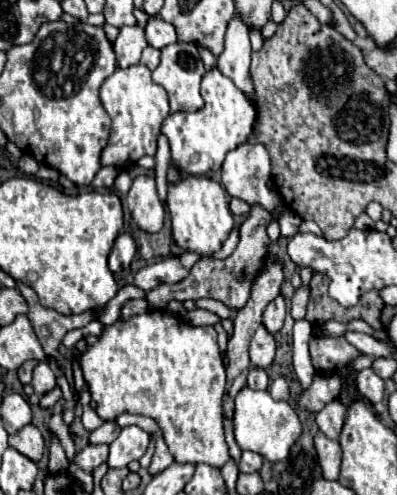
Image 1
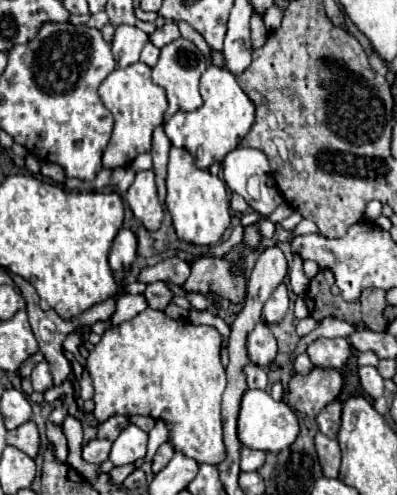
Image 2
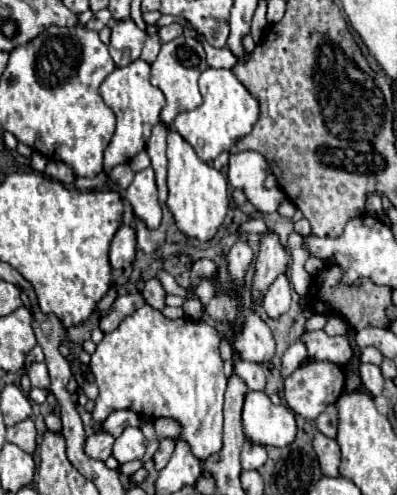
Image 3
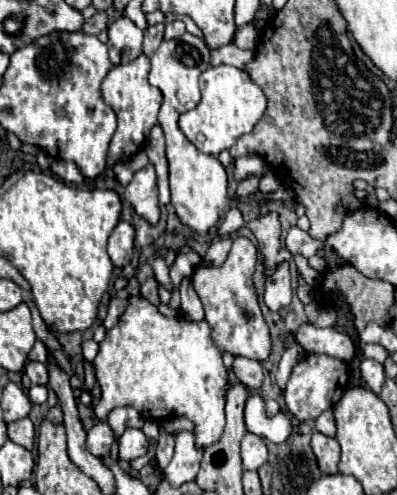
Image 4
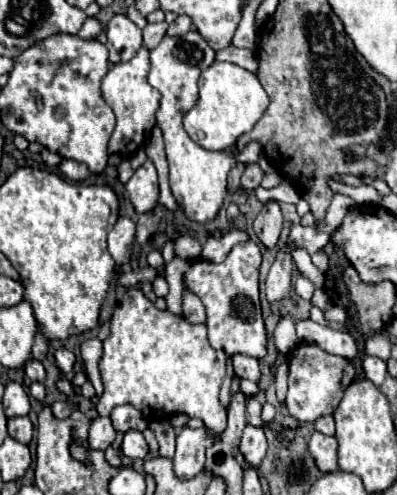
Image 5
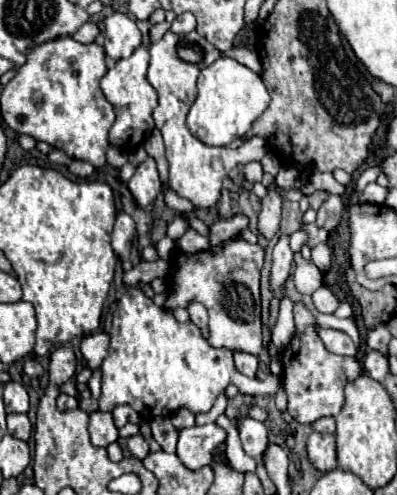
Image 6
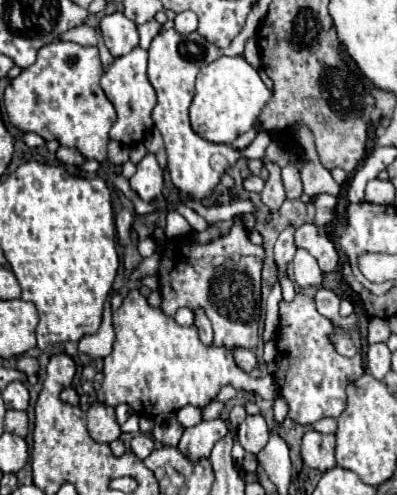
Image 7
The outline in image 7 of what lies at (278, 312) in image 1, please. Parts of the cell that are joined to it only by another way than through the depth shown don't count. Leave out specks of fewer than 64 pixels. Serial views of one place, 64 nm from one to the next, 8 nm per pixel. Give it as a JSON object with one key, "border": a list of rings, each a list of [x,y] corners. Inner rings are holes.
{"border":[[[290,226],[290,228],[286,228],[278,236],[278,240],[274,244],[274,260],[276,260],[276,268],[278,268],[280,274],[286,272],[288,262],[292,262],[292,258],[294,258],[294,252],[296,252],[296,246],[294,246],[294,228]]]}

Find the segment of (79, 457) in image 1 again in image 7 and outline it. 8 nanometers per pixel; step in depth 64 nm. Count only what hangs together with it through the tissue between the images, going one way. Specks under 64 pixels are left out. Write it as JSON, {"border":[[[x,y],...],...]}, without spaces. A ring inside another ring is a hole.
{"border":[[[96,402],[88,410],[88,432],[96,442],[114,442],[118,440],[120,426],[116,424],[114,408],[108,408],[102,402]]]}

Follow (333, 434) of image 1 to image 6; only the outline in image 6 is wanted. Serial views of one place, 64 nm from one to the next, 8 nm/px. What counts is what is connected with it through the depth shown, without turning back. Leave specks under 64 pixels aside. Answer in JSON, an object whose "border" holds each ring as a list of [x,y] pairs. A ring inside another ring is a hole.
{"border":[[[320,418],[312,426],[316,432],[322,432],[322,434],[334,434],[336,432],[336,420],[334,418]]]}

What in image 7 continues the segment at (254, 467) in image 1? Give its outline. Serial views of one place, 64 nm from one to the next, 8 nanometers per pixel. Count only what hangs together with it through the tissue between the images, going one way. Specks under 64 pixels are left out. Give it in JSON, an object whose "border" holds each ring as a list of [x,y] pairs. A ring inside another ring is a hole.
{"border":[[[246,416],[246,420],[238,426],[238,438],[246,452],[258,454],[268,442],[268,426],[262,416]]]}

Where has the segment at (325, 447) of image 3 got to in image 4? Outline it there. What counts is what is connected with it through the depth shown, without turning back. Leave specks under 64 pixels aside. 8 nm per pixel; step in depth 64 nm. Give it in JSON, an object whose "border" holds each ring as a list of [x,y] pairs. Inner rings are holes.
{"border":[[[314,432],[312,436],[312,450],[318,458],[318,466],[324,474],[338,474],[338,462],[340,462],[340,446],[336,438],[328,438],[320,432]]]}

